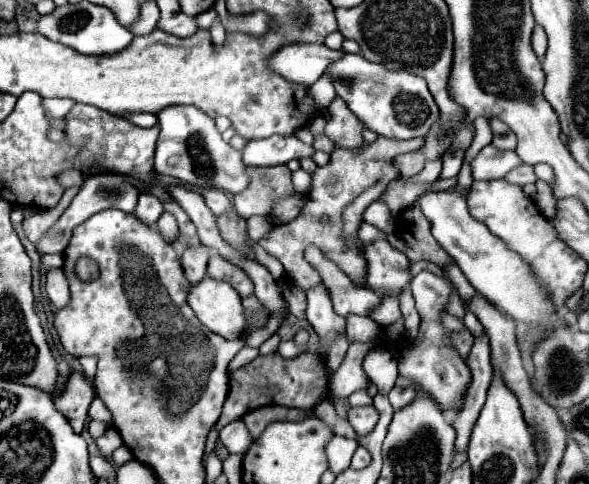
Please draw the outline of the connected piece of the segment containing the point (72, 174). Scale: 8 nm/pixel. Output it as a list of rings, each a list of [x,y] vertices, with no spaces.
[[[68,169],[68,171],[62,171],[56,175],[56,181],[64,187],[64,189],[70,189],[70,187],[80,187],[82,181],[84,181],[84,175],[78,171],[78,169]]]

